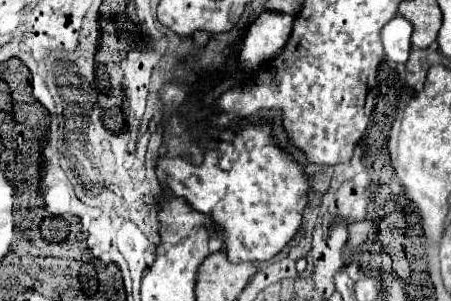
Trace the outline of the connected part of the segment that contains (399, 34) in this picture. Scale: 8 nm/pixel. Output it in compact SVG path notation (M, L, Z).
M402 16L392 18L380 32L382 46L386 56L392 62L406 62L408 52L410 52L410 34L412 34L412 24L404 20Z

